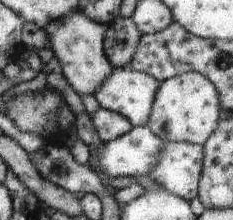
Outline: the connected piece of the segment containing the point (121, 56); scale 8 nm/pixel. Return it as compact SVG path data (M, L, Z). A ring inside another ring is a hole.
M119 16L113 23L108 24L104 52L115 69L130 67L141 36L132 18Z

